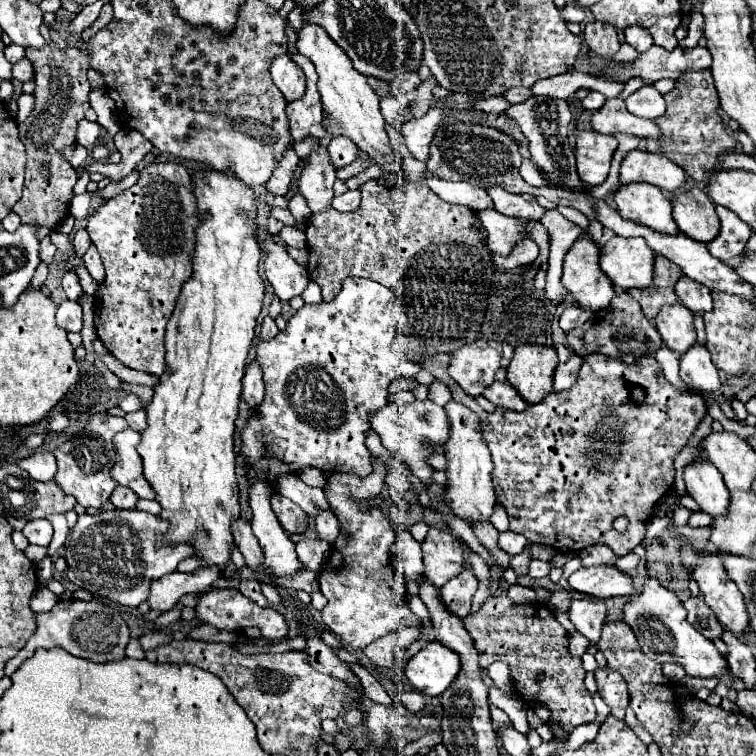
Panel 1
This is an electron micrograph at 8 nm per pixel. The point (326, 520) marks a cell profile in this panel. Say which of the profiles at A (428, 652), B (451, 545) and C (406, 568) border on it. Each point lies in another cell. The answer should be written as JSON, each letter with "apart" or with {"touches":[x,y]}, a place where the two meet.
{"A":"apart","B":"apart","C":"apart"}

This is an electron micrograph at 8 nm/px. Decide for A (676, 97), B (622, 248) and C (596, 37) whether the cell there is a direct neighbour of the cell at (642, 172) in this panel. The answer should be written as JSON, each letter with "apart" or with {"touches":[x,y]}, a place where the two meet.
{"A":{"touches":[673,162]},"B":"apart","C":"apart"}

